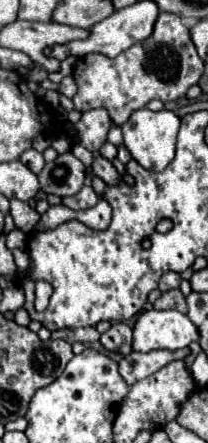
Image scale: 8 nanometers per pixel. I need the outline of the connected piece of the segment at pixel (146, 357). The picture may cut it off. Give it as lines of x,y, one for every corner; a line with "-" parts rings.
189,348
183,350
151,350
151,352
131,352
119,362
119,374
127,380
127,384
135,384
159,368
167,366
173,360
183,360
189,354

